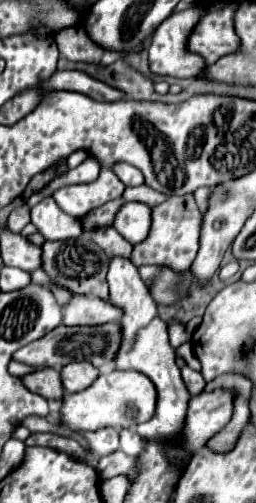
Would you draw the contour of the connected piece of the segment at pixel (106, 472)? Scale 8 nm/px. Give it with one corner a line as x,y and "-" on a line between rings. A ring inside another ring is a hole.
114,451
114,453
106,455
106,457
100,457
96,471
98,471
98,475
102,479
110,479
110,477
116,477
116,475
124,473
132,481
136,477
134,457
128,457
122,451

